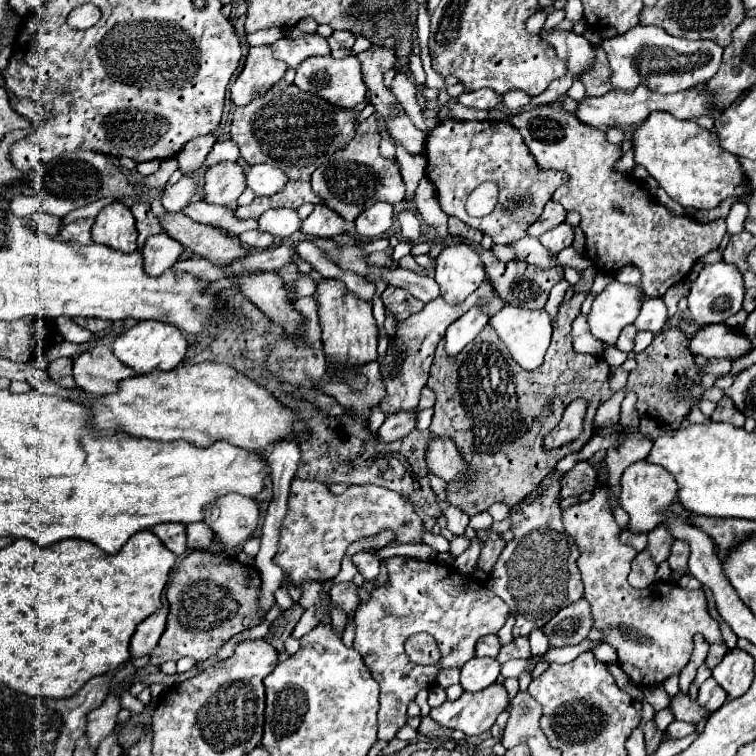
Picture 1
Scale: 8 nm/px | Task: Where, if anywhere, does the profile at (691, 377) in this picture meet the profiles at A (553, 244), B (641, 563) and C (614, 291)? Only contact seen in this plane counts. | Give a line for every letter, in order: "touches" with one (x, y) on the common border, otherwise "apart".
A: apart
B: apart
C: apart

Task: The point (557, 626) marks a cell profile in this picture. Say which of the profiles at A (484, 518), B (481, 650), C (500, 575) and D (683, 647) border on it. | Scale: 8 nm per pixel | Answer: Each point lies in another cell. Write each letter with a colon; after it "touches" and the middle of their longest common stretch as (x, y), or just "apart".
A: apart
B: apart
C: touches (561, 608)
D: touches (589, 610)

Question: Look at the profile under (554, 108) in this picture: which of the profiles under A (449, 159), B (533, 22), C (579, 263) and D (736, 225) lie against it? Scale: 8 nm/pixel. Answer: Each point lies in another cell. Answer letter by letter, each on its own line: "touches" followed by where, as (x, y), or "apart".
A: touches (536, 162)
B: apart
C: touches (588, 258)
D: touches (725, 228)

